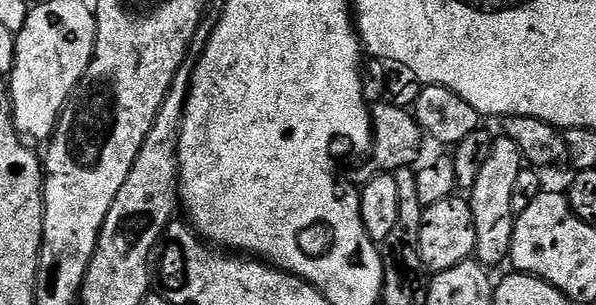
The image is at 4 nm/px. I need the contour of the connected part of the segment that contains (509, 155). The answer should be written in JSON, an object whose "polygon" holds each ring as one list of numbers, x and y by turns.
{"polygon":[[497,135,492,141,491,152,476,180,468,192,471,213,474,215,475,226,475,259,486,268,507,261,510,242,513,236,516,213,510,206,515,179,524,167,520,151,506,135]]}

